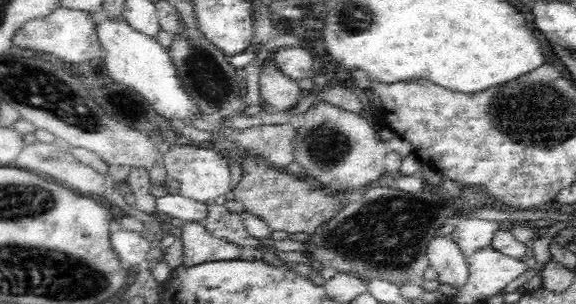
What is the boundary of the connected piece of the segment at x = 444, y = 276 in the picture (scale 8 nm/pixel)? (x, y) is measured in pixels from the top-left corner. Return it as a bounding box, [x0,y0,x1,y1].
[426,235,468,287]

